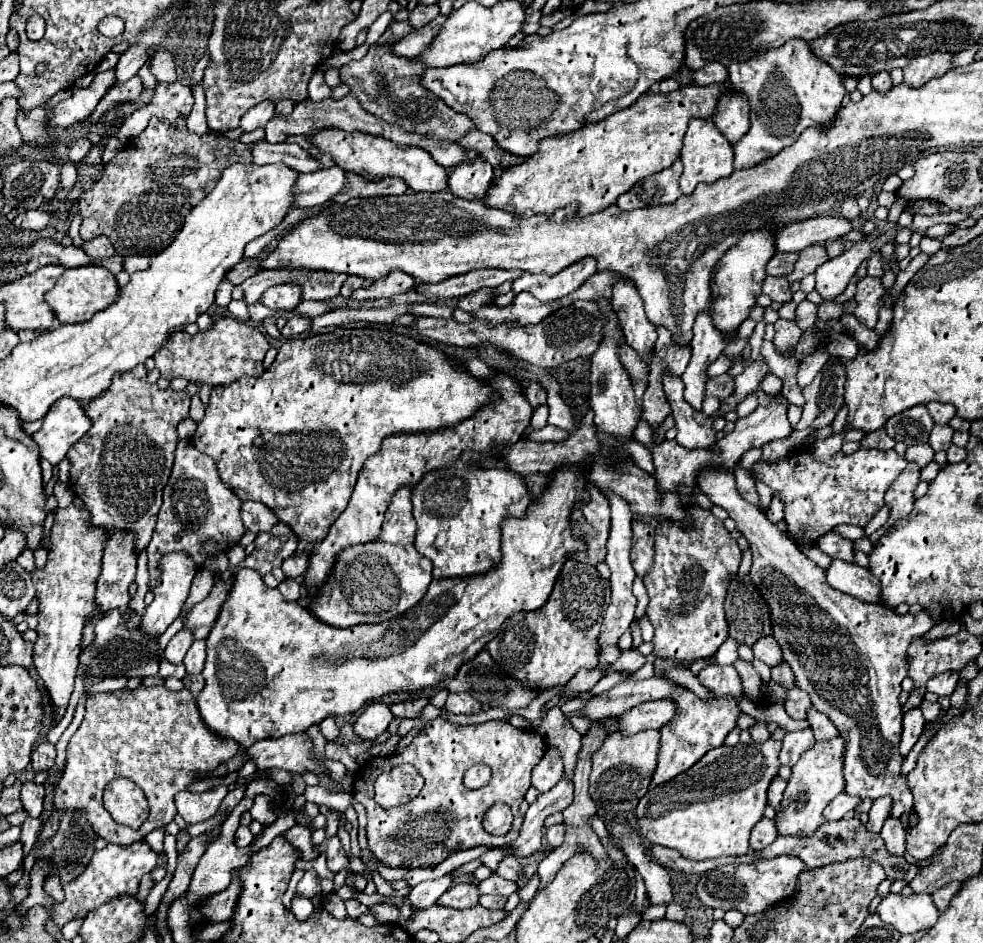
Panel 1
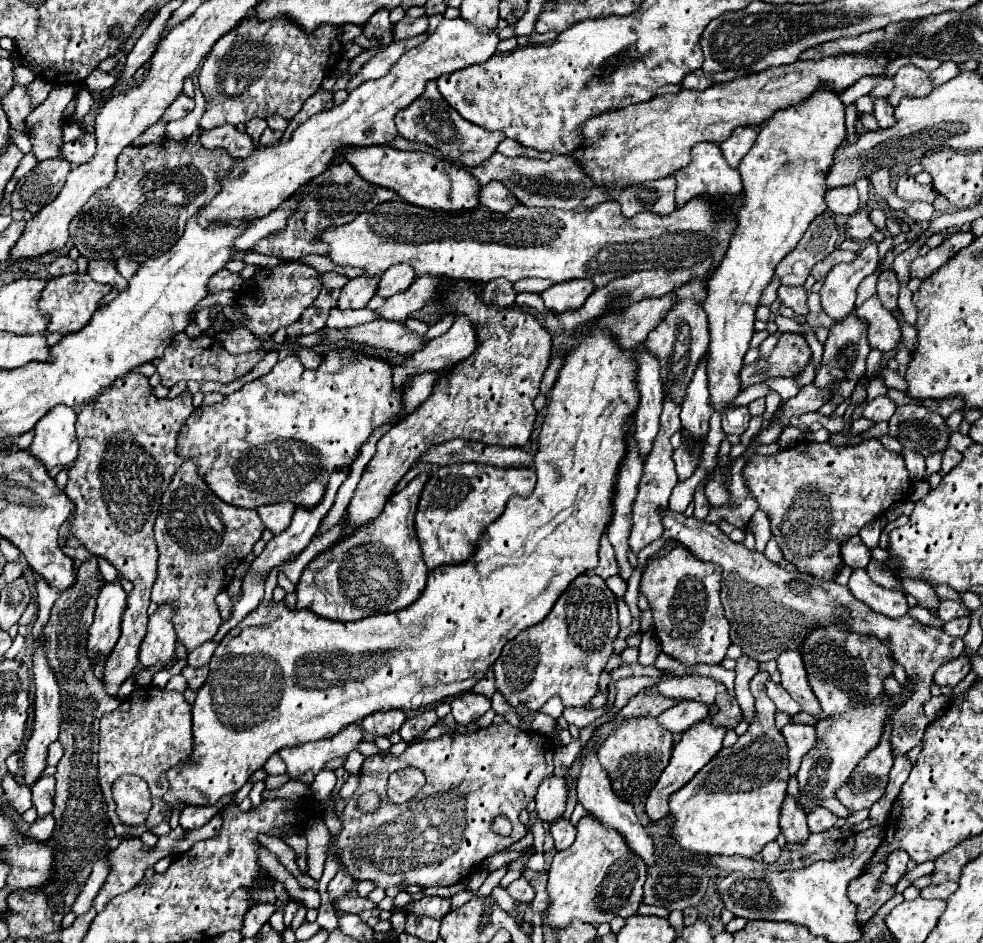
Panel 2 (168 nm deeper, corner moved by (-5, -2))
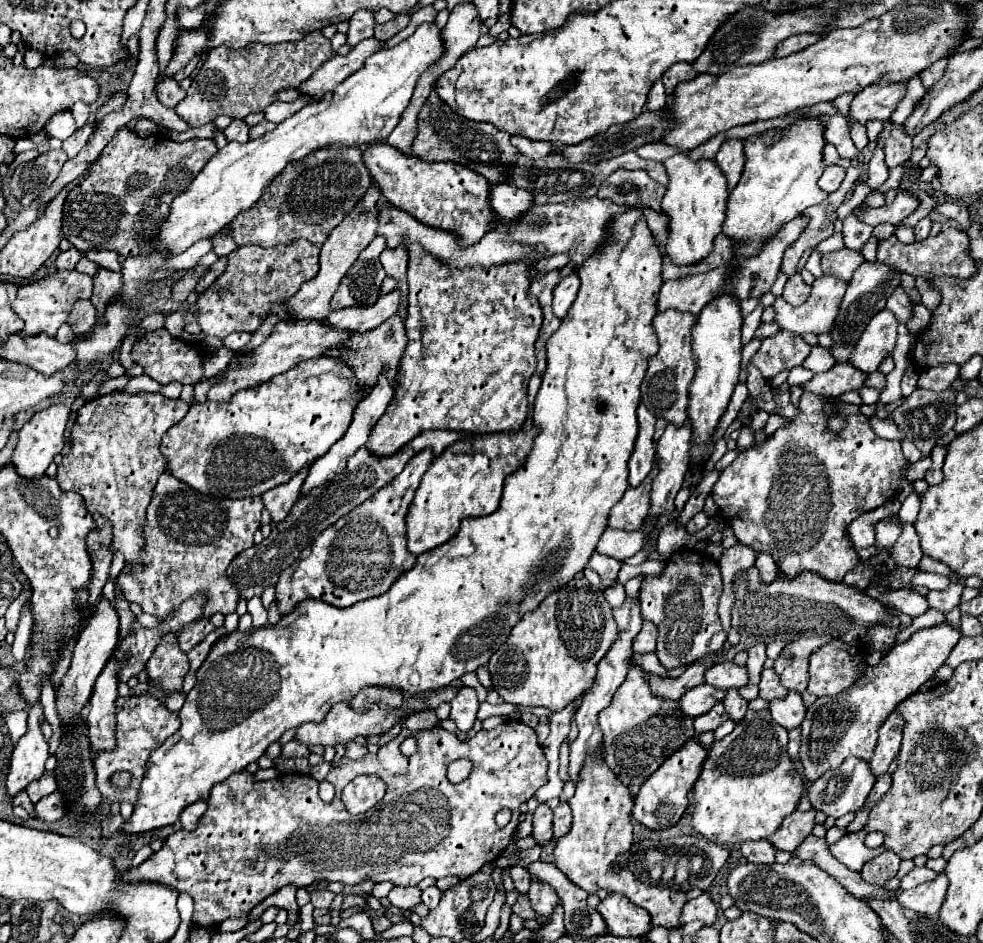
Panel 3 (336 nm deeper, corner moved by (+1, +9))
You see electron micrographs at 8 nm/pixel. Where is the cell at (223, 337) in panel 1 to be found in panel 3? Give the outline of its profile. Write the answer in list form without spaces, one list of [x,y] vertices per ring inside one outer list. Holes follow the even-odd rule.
[[[159,329],[157,333],[147,333],[141,341],[137,341],[133,345],[131,357],[137,365],[143,367],[145,375],[149,375],[151,379],[155,379],[161,385],[167,385],[171,381],[179,381],[179,383],[191,383],[195,385],[197,381],[201,381],[203,375],[203,351],[195,349],[189,343],[183,343],[177,337],[171,337],[165,329]]]

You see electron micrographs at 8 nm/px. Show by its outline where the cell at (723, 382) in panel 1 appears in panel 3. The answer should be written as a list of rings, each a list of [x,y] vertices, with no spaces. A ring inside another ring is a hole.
[[[781,329],[777,335],[763,341],[751,363],[761,371],[765,379],[773,379],[777,373],[801,365],[807,359],[809,351],[811,345],[807,345],[803,337]]]

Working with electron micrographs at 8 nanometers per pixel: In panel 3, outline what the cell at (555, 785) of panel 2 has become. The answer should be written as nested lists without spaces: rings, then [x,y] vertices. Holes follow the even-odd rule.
[[[541,803],[533,813],[533,839],[539,847],[545,847],[553,839],[553,811]]]

